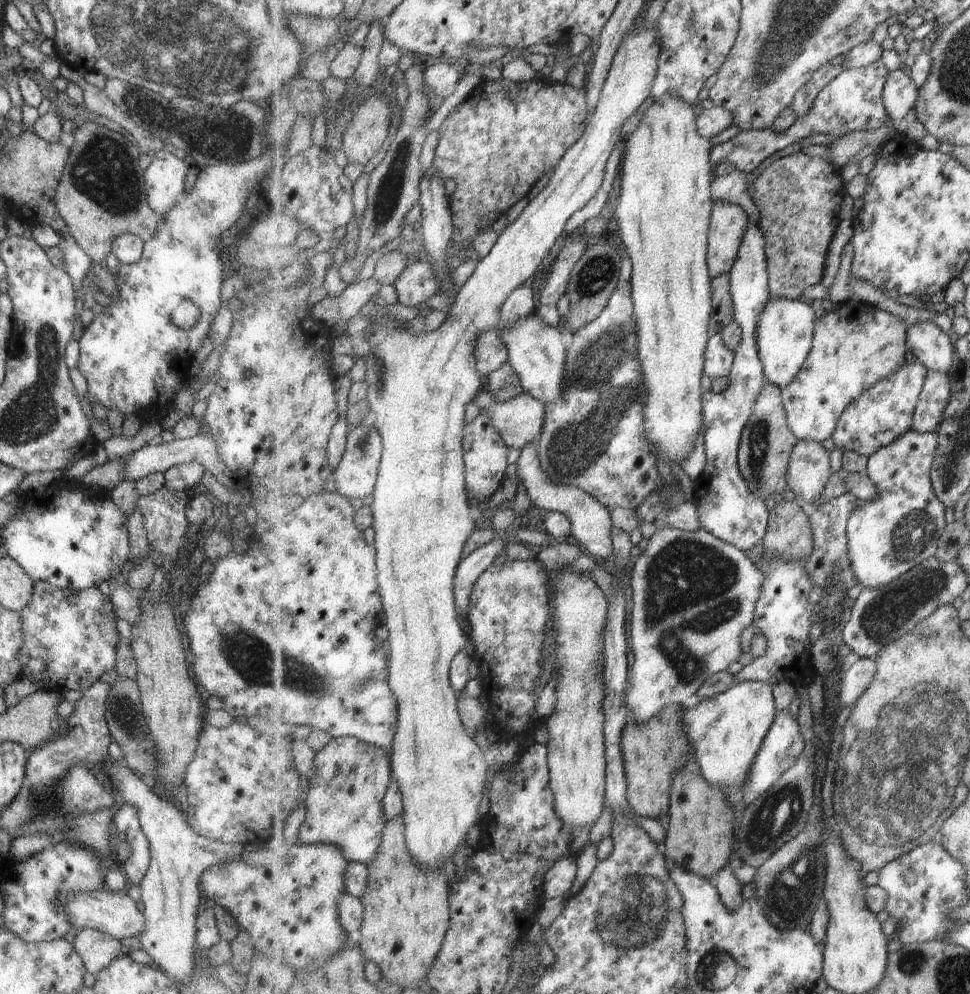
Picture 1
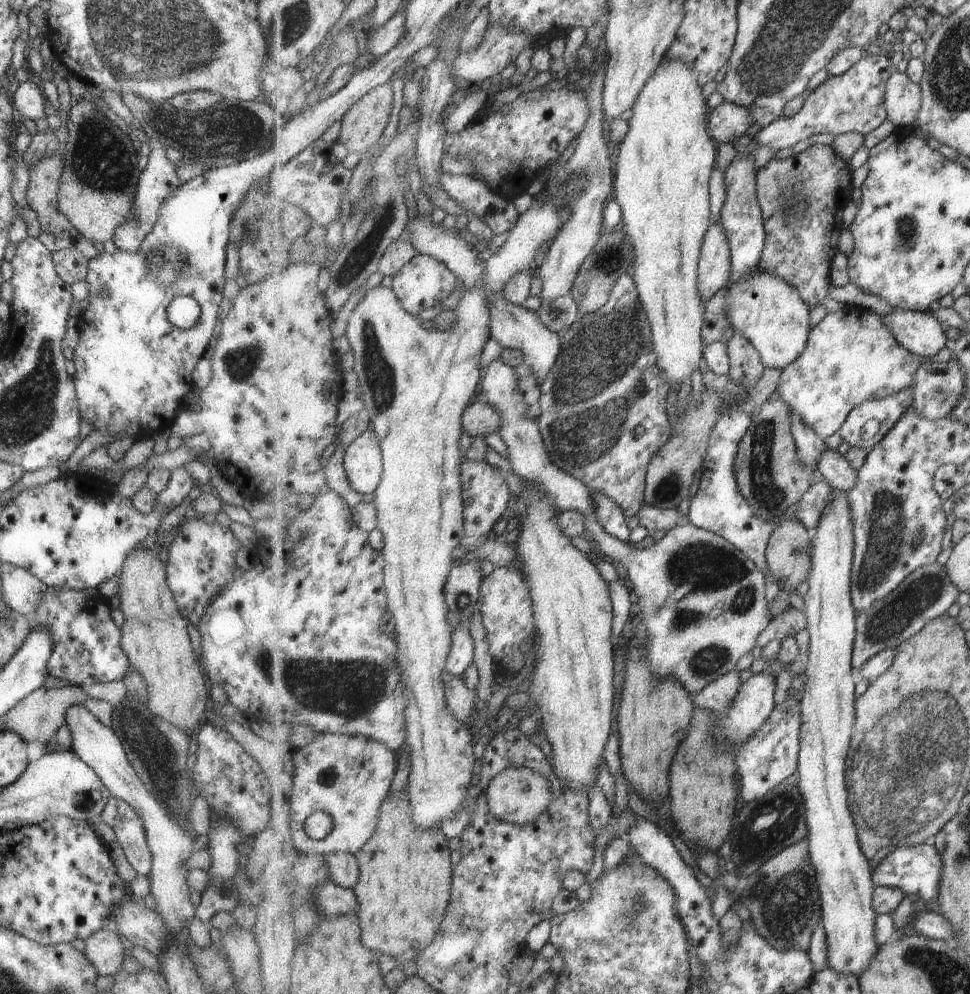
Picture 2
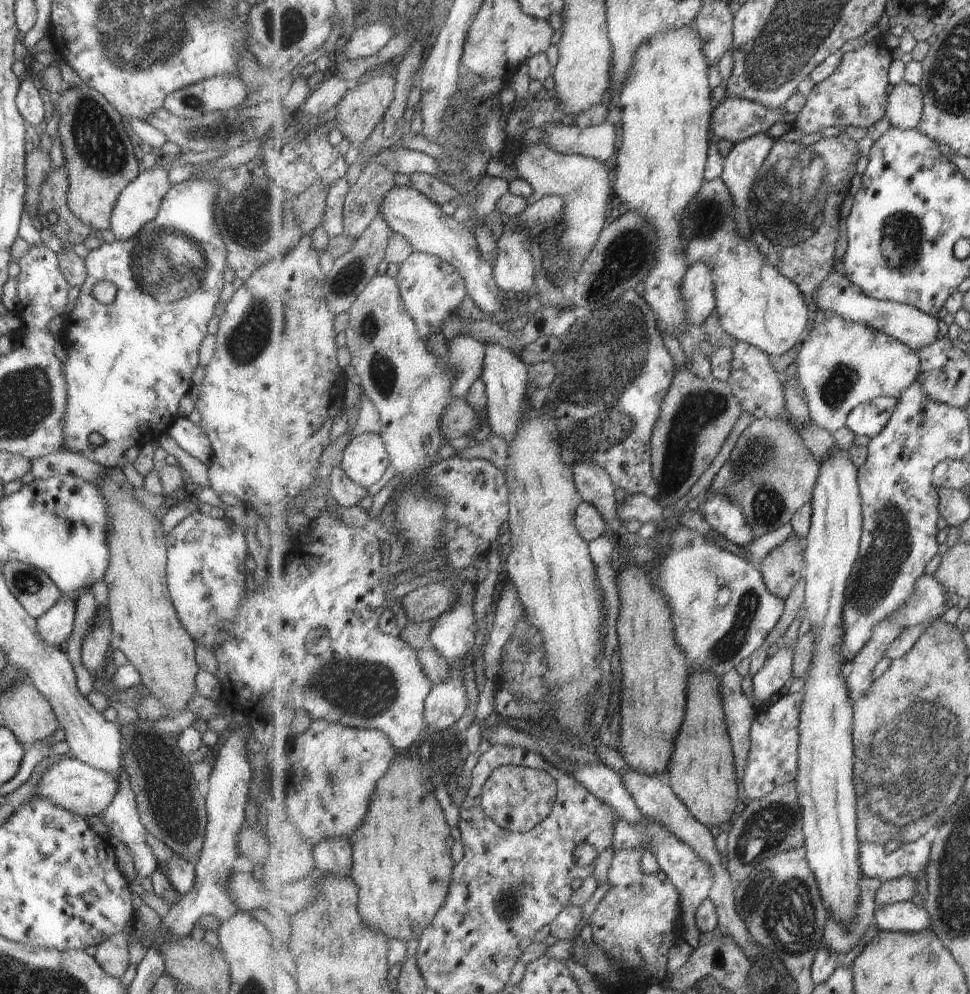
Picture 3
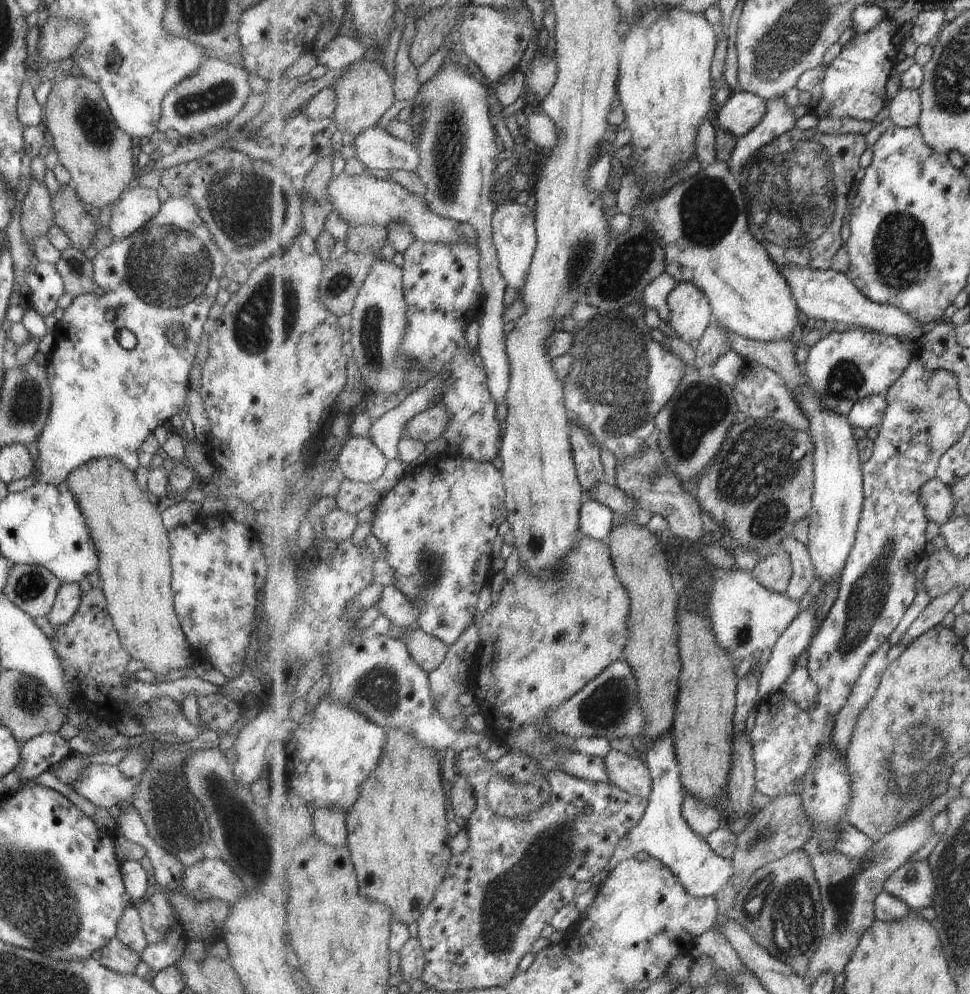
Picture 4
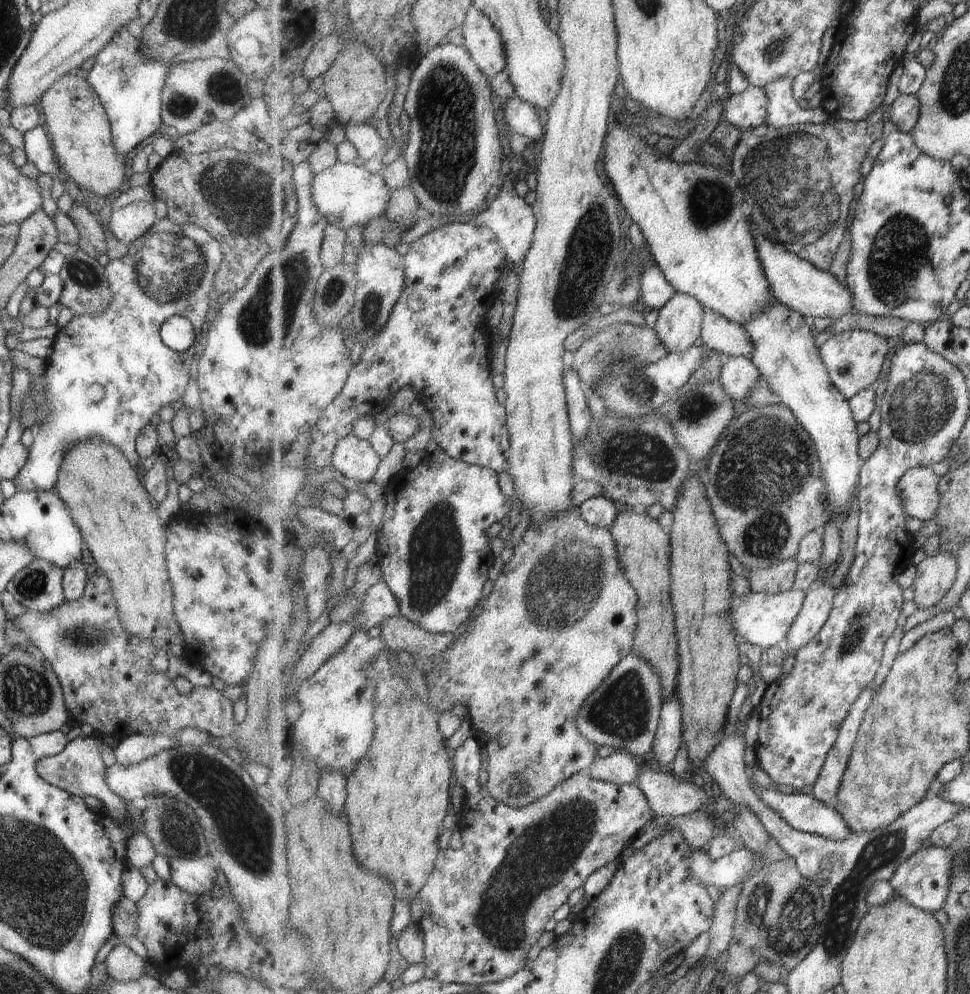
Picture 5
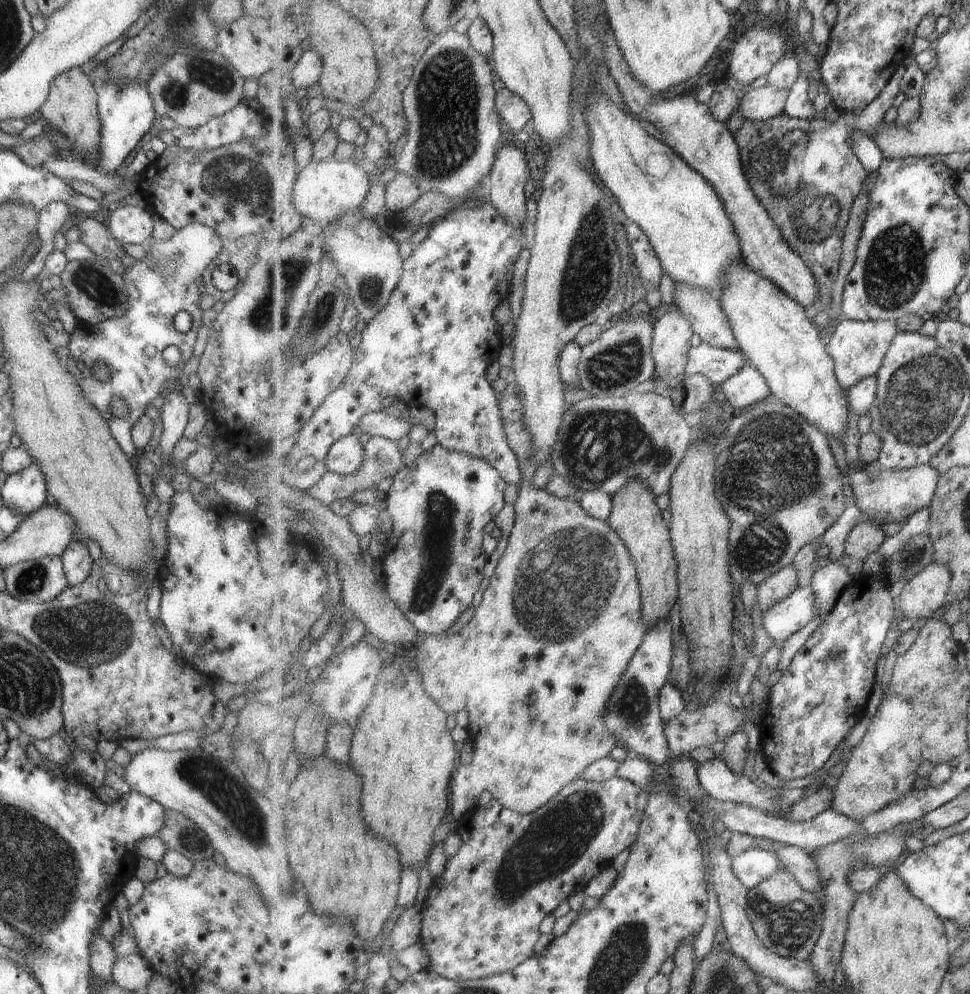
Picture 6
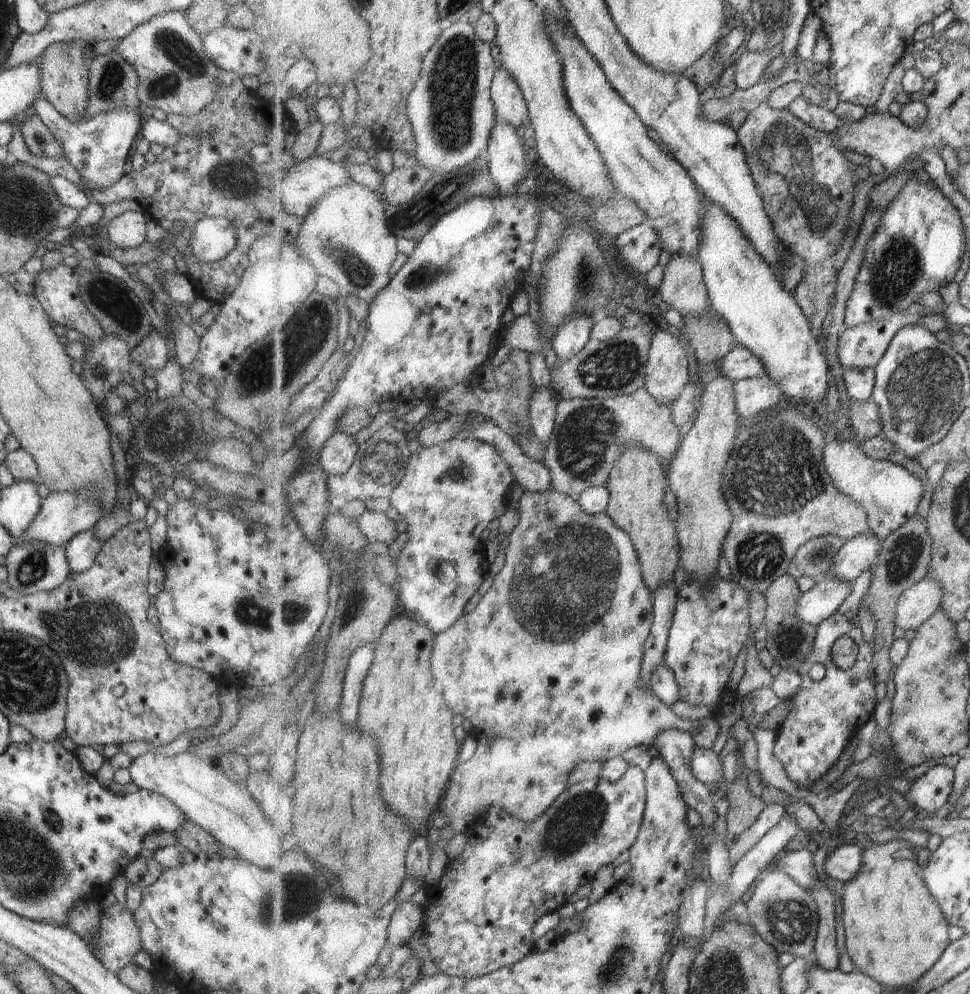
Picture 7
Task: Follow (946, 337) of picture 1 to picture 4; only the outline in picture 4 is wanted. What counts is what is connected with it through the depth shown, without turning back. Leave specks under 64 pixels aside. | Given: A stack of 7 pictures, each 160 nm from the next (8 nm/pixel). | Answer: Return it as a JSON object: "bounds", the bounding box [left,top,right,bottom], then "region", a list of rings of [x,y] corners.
{"bounds":[780,266,927,342],"region":[[[784,266],[780,268],[793,291],[799,310],[814,320],[831,320],[845,323],[852,327],[865,328],[885,335],[906,336],[917,342],[927,330],[922,323],[915,320],[907,311],[890,304],[879,304],[867,298],[858,286],[846,275],[833,268],[815,270],[811,267]]]}

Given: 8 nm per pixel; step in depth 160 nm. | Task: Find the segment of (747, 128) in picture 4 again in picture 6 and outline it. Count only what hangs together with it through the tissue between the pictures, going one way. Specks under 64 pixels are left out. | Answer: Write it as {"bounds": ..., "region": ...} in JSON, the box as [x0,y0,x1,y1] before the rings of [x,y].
{"bounds":[740,84,790,121],"region":[[[771,84],[764,87],[750,88],[741,91],[740,108],[744,118],[764,121],[786,112],[786,102],[790,95],[790,89],[778,89]]]}

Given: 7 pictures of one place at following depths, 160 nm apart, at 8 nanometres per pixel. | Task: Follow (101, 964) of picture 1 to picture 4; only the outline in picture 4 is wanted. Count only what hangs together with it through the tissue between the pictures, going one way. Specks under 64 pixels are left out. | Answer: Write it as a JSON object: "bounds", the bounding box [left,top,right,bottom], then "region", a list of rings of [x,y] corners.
{"bounds":[98,937,140,975],"region":[[[117,937],[111,938],[105,946],[100,948],[101,956],[98,960],[107,970],[122,974],[133,975],[135,966],[140,962],[136,952],[127,948]]]}

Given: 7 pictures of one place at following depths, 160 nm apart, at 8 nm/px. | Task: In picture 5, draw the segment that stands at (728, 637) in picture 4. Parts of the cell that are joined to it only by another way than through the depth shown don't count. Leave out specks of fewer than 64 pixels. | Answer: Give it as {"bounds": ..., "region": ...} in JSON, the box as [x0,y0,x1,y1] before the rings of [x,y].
{"bounds":[732,589,806,648],"region":[[[791,589],[777,594],[757,593],[752,590],[747,597],[733,600],[732,621],[738,636],[750,644],[763,648],[782,647],[794,622],[798,620],[806,600],[806,591]]]}

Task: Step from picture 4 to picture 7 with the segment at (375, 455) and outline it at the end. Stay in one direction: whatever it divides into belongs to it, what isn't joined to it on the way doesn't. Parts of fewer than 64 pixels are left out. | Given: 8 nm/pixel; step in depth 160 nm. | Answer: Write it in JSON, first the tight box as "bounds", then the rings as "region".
{"bounds":[319,432,359,474],"region":[[[337,432],[325,443],[319,458],[320,467],[329,474],[345,474],[359,452],[353,435]]]}

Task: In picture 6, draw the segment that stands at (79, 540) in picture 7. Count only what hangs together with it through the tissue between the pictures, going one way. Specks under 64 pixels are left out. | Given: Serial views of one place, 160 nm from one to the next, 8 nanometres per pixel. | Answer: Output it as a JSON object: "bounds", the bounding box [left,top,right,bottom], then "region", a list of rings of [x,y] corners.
{"bounds":[59,539,92,585],"region":[[[84,539],[69,541],[59,557],[69,585],[79,584],[89,574],[92,560]]]}

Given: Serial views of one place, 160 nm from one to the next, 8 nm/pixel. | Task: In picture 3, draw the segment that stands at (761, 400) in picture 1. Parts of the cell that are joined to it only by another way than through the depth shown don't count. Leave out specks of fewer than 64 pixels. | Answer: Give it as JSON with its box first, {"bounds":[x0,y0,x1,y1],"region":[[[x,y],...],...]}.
{"bounds":[709,418,820,538],"region":[[[781,418],[754,419],[742,431],[728,461],[715,475],[709,488],[713,493],[729,496],[732,503],[739,505],[753,534],[761,538],[790,524],[795,513],[812,502],[814,488],[820,475],[820,463],[791,422]]]}

